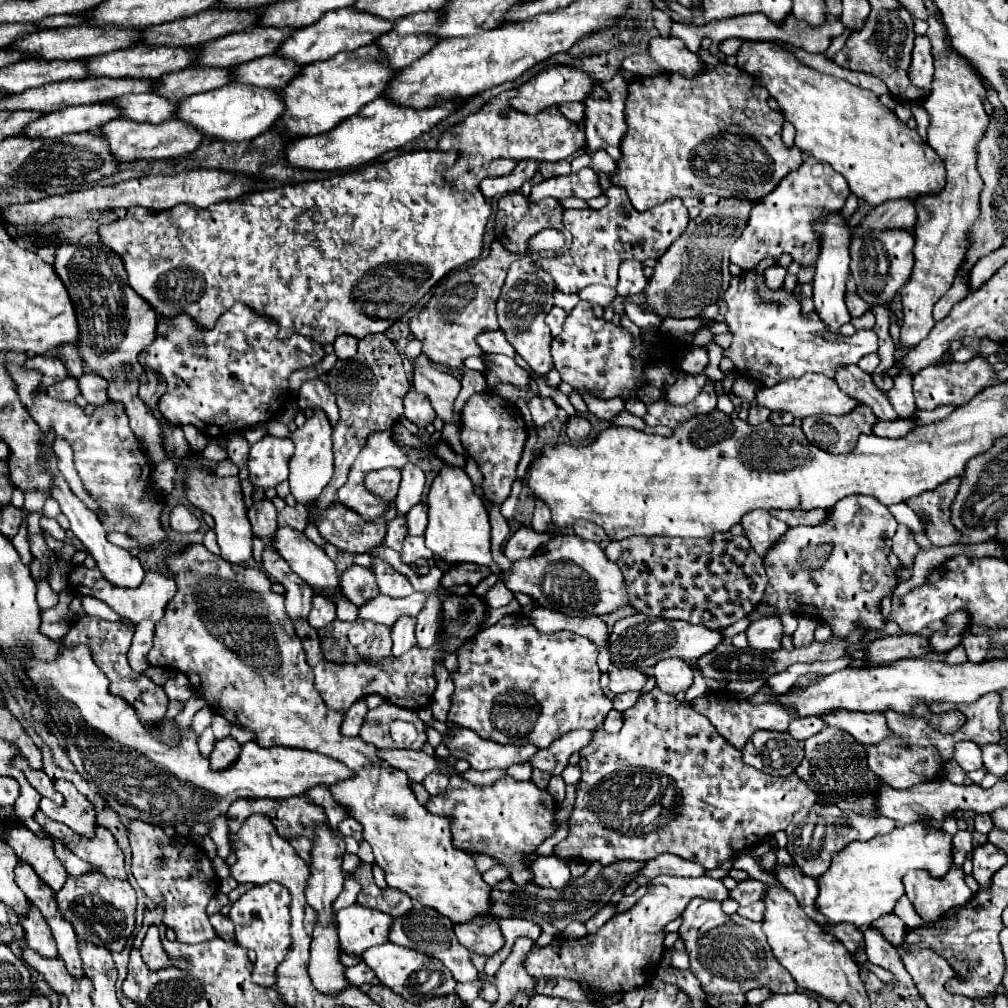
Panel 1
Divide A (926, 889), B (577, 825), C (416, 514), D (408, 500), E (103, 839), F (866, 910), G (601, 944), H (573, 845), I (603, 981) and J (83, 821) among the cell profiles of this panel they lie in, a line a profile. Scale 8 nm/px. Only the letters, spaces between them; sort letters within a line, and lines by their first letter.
A
B H
C
D
E
F
G I
J

